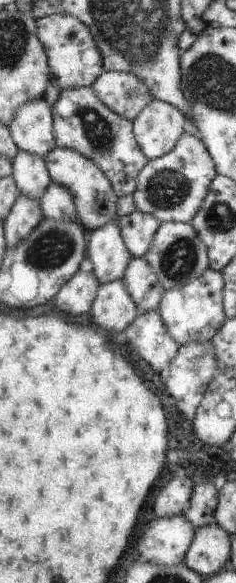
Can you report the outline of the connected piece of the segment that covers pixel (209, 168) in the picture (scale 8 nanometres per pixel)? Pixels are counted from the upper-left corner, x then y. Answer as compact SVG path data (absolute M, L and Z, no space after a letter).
M185 131L170 153L150 160L141 169L133 193L135 207L140 213L152 216L159 224L189 224L202 207L209 185L217 175L214 160L204 142L195 132Z

